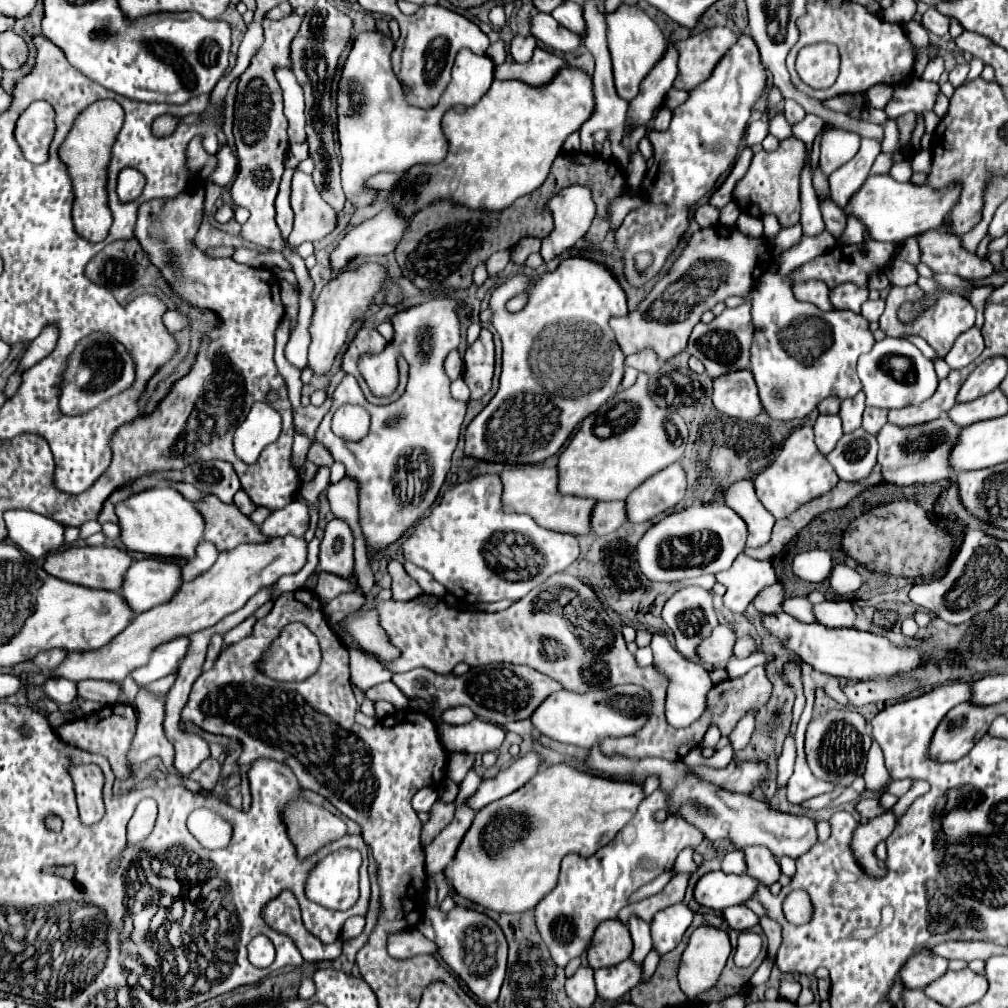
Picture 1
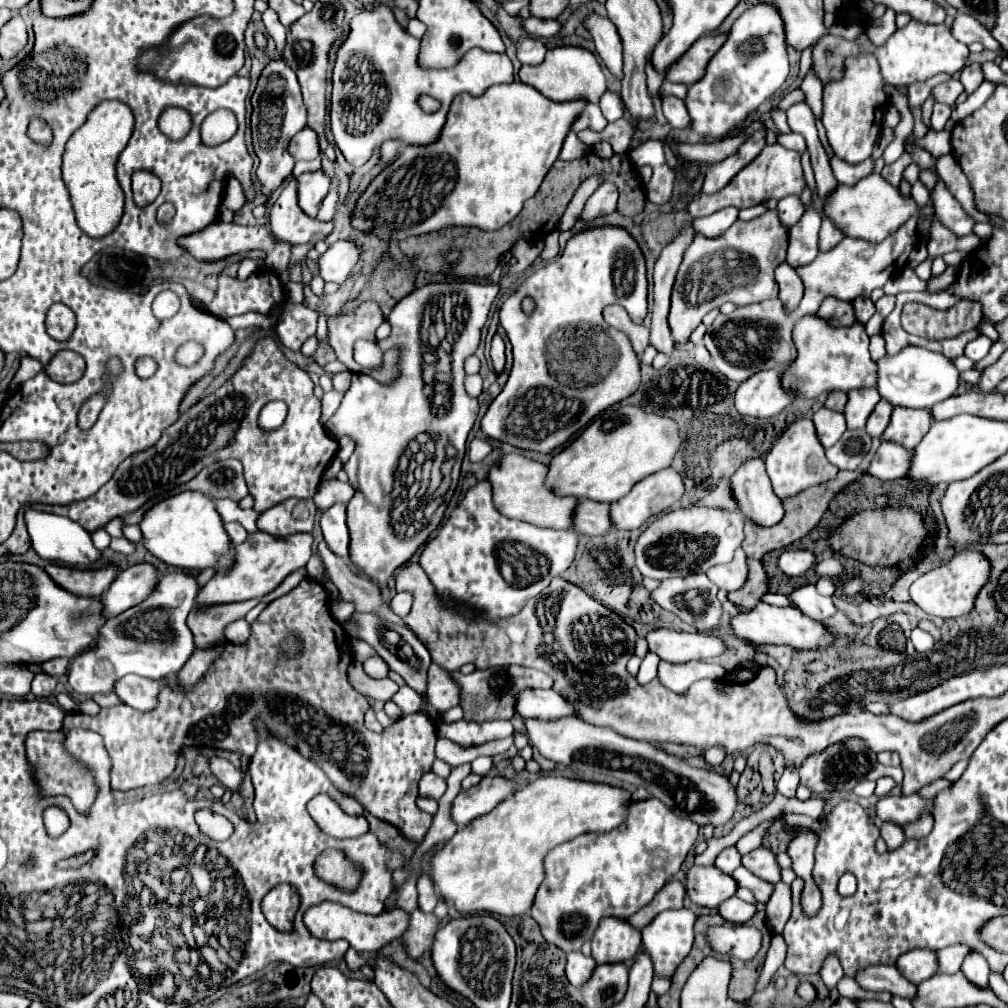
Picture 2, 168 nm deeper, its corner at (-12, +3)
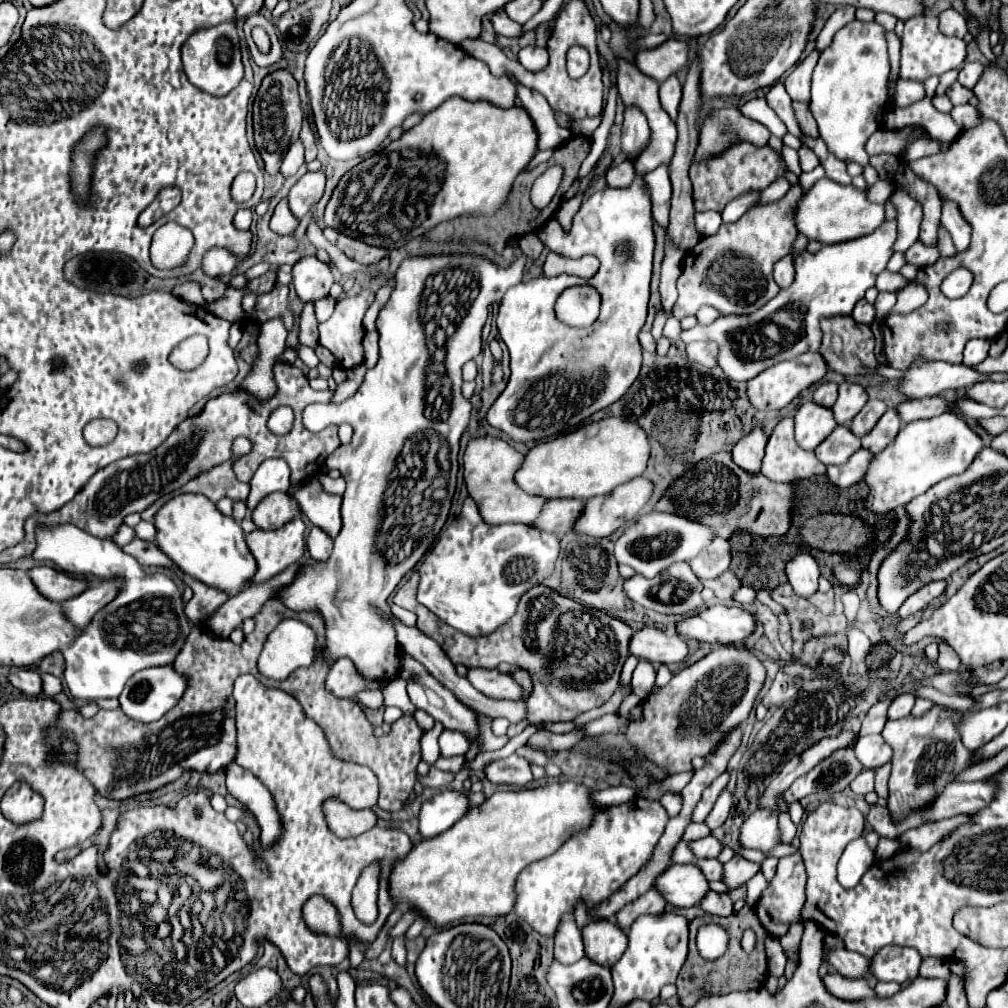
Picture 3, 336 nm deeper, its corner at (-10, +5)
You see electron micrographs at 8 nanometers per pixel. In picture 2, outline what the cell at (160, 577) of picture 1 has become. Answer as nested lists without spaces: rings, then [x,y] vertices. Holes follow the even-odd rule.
[[[148,562],[134,564],[120,572],[112,582],[108,592],[100,596],[104,604],[104,616],[118,616],[134,606],[138,606],[150,592],[154,592],[154,584],[160,580],[160,570]]]

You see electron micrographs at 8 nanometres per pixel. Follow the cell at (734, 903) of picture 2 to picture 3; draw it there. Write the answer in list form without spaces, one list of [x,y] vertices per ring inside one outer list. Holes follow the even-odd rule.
[[[710,890],[710,894],[704,894],[704,898],[700,900],[698,908],[702,908],[708,914],[714,914],[714,916],[730,916],[732,914],[732,900],[724,892]]]

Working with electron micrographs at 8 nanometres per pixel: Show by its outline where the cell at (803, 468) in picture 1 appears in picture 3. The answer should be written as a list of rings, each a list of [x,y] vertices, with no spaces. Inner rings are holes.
[[[782,418],[768,444],[762,460],[762,474],[772,482],[792,482],[824,474],[826,466],[814,456],[814,452],[802,450],[794,440],[794,420]]]

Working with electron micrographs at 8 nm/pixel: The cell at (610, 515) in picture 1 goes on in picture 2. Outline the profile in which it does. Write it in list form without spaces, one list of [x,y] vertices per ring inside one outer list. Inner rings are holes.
[[[580,500],[574,514],[574,530],[578,534],[602,536],[614,528],[610,520],[610,504],[596,500]]]

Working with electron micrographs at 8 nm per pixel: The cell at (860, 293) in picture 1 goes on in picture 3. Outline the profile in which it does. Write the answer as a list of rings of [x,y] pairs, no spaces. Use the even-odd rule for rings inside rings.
[[[860,300],[860,302],[854,306],[854,310],[852,310],[852,318],[854,318],[856,322],[860,322],[860,324],[872,324],[872,322],[874,322],[874,316],[876,316],[874,306],[868,304],[866,300]]]

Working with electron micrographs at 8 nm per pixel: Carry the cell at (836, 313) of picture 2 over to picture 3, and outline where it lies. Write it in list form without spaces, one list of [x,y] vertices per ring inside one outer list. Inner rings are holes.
[[[834,316],[834,318],[824,318],[820,322],[824,338],[820,346],[820,354],[824,356],[826,364],[830,370],[844,374],[844,376],[876,376],[878,360],[874,356],[874,334],[870,326],[860,326],[854,322],[850,316]]]

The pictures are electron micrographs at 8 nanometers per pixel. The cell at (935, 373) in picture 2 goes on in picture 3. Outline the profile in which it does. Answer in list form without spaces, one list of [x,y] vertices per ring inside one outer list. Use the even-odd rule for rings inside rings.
[[[920,362],[918,366],[914,364],[910,370],[906,370],[906,376],[900,380],[900,392],[910,398],[926,398],[950,388],[968,388],[986,380],[986,374],[980,374],[964,364]]]

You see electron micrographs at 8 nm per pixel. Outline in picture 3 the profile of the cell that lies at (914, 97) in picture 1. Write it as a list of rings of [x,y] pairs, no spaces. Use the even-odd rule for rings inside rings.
[[[954,82],[950,86],[950,90],[948,90],[948,96],[950,96],[952,104],[968,104],[968,100],[974,96],[974,92],[968,90],[968,88],[964,88],[964,86],[960,86],[958,82]]]

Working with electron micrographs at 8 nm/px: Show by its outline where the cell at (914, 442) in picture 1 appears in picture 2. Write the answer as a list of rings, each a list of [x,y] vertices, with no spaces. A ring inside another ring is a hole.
[[[880,440],[876,458],[872,460],[866,474],[872,474],[880,480],[898,480],[908,474],[912,460],[914,460],[912,448],[902,448],[892,440]]]

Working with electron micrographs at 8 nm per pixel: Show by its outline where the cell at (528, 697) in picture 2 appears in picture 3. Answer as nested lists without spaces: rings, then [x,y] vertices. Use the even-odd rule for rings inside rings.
[[[468,668],[466,678],[470,684],[490,698],[506,698],[506,700],[518,700],[522,696],[520,684],[498,670],[480,670],[480,668]]]

